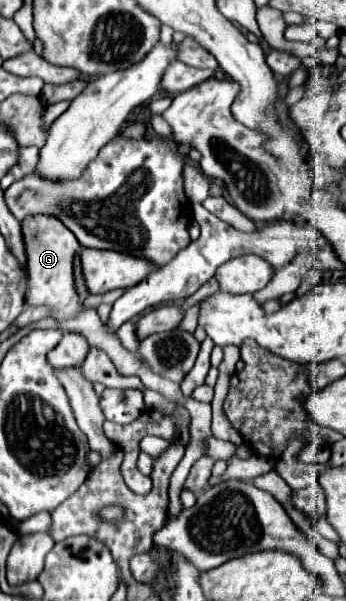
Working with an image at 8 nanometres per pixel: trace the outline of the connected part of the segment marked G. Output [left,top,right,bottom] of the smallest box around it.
[21,215,183,401]

